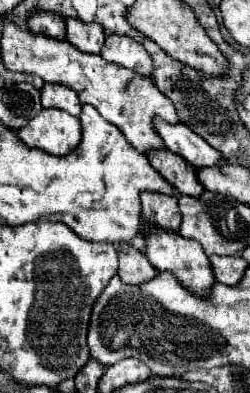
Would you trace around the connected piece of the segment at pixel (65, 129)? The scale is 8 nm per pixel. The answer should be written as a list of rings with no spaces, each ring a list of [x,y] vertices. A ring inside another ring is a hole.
[[[50,108],[42,110],[24,128],[20,128],[18,138],[30,148],[40,148],[48,154],[64,156],[74,152],[80,144],[82,128],[78,118],[64,110]]]

